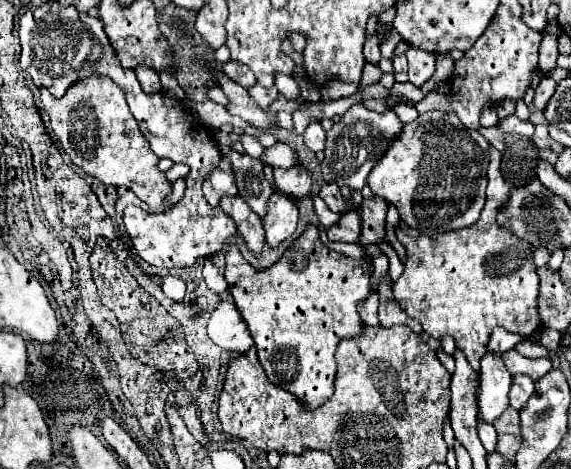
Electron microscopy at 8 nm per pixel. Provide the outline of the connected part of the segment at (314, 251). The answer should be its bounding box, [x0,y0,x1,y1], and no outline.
[226,225,372,409]

